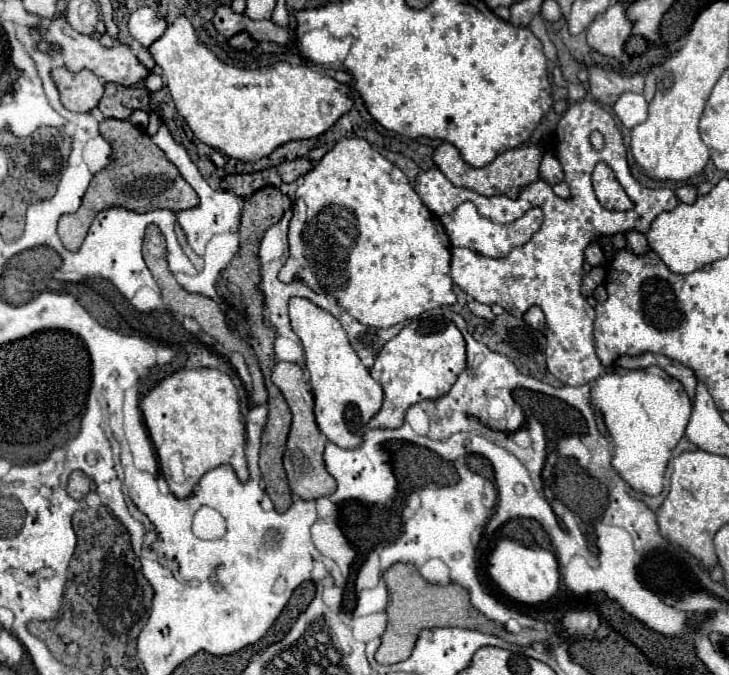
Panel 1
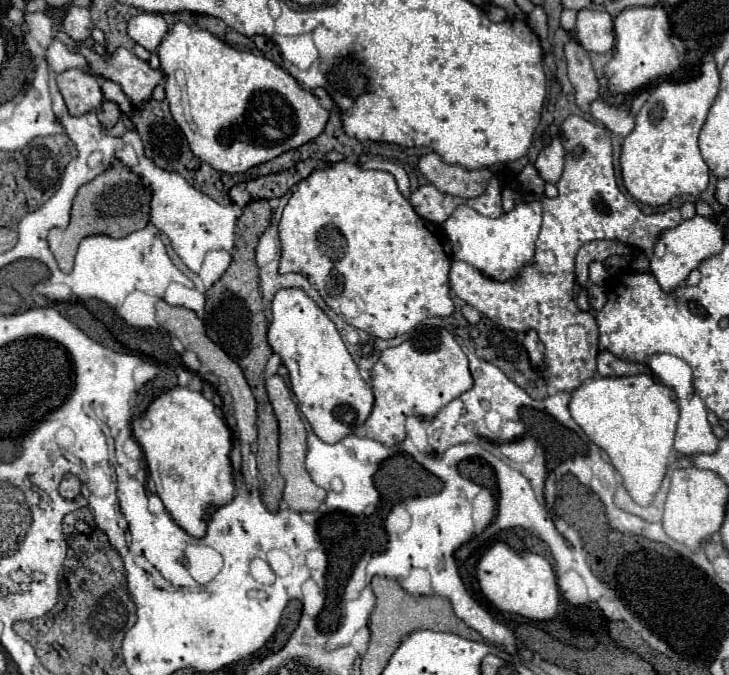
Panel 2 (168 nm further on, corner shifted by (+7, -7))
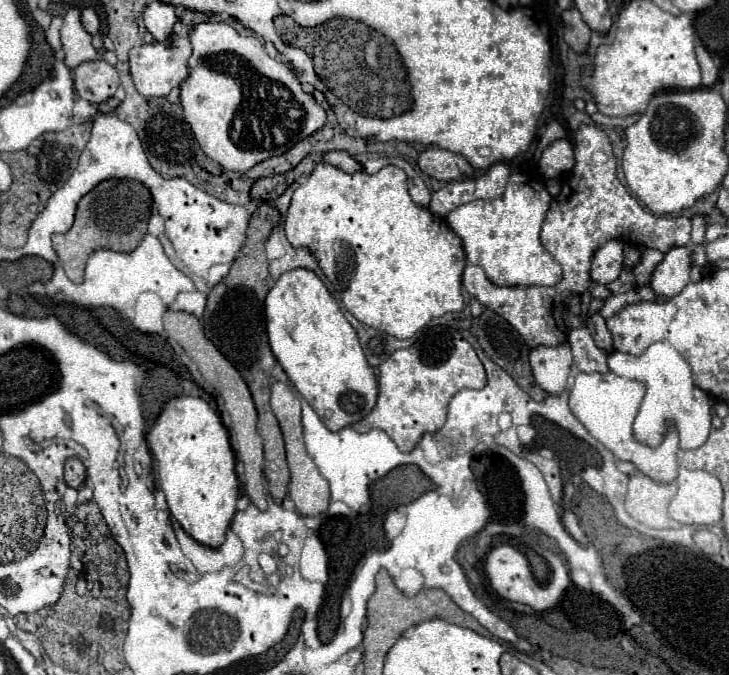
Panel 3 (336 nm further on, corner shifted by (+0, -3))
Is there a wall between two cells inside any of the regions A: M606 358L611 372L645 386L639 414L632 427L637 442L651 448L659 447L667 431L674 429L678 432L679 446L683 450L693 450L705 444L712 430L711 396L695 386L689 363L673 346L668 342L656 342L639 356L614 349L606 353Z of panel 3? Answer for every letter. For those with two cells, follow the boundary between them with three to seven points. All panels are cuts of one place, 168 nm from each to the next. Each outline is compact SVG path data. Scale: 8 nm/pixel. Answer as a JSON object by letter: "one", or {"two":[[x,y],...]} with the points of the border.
{"A":"one"}

